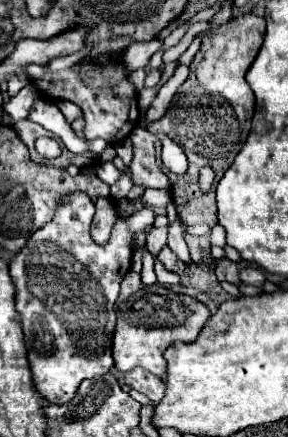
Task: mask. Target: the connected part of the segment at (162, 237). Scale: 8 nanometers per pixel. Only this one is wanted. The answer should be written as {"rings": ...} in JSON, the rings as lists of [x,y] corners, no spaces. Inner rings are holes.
{"rings":[[[152,227],[148,233],[146,249],[152,255],[158,255],[158,251],[166,245],[166,241],[168,241],[168,227]]]}

